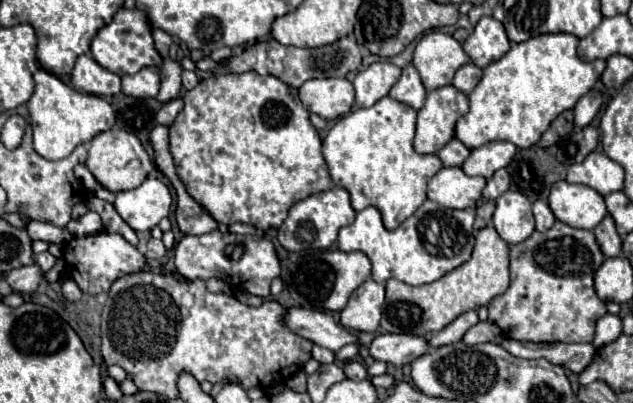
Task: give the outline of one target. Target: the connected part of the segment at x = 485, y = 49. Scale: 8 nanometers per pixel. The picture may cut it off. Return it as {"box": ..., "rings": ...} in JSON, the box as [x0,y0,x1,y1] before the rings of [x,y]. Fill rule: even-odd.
{"box":[464,16,510,68],"rings":[[[492,16],[482,18],[474,32],[464,42],[464,52],[470,56],[470,60],[484,68],[496,60],[500,60],[510,50],[510,40],[506,36],[506,30],[502,22],[498,22]]]}

